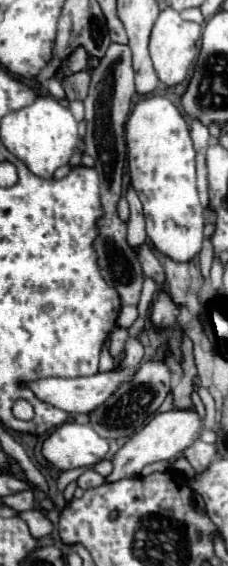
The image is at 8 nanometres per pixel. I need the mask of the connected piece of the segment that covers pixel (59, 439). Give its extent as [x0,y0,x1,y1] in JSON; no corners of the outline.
[42,421,108,469]

